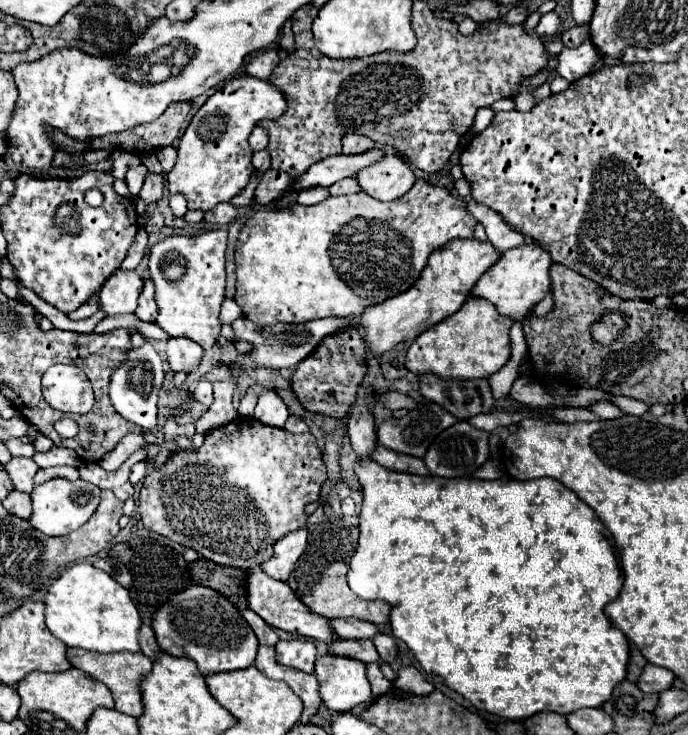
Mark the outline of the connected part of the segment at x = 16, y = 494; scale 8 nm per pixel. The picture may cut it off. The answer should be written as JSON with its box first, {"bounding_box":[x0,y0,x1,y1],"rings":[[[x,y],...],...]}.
{"bounding_box":[2,491,32,519],"rings":[[[12,491],[4,501],[2,505],[16,517],[20,519],[28,519],[32,515],[32,497],[28,493],[22,493],[22,491]]]}

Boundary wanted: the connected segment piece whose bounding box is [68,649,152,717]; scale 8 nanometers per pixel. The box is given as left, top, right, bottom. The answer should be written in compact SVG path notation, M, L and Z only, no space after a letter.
M68 649L68 659L70 659L72 667L82 669L84 673L88 673L94 679L102 681L112 691L114 701L116 701L116 711L132 715L132 717L144 715L140 683L144 681L146 675L150 675L152 659L148 659L142 653L108 653L108 655L100 655L100 653L92 653L92 651L84 651L84 649Z

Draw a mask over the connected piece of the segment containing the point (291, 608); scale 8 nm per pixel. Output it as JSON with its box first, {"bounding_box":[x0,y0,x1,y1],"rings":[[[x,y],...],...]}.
{"bounding_box":[248,567,338,643],"rings":[[[254,567],[252,571],[248,571],[248,605],[268,625],[278,627],[282,631],[312,637],[312,639],[318,639],[324,643],[332,643],[338,639],[338,635],[334,633],[334,629],[330,625],[330,619],[324,619],[322,615],[316,615],[308,607],[304,607],[304,603],[300,603],[300,599],[296,599],[296,595],[290,591],[290,587],[284,581],[274,581],[260,567]]]}

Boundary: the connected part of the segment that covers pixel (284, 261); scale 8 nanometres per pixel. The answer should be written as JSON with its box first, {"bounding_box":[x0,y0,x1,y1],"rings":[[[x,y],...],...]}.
{"bounding_box":[236,179,478,327],"rings":[[[418,179],[414,183],[414,187],[400,199],[390,201],[390,203],[382,203],[378,199],[370,199],[368,193],[360,191],[354,195],[342,195],[342,197],[328,197],[318,205],[300,205],[300,203],[290,203],[286,207],[280,209],[260,209],[254,213],[254,217],[246,223],[246,227],[240,231],[238,235],[238,249],[236,249],[236,303],[242,307],[244,317],[254,321],[256,325],[264,327],[264,325],[274,325],[278,321],[282,323],[306,323],[312,319],[322,319],[322,317],[356,317],[362,315],[362,311],[370,305],[382,303],[388,297],[394,297],[402,291],[406,291],[408,287],[414,285],[414,281],[420,277],[420,271],[424,269],[430,253],[442,245],[446,245],[452,239],[472,239],[474,237],[474,229],[476,229],[478,221],[468,213],[466,209],[466,201],[460,197],[454,197],[446,187],[440,185],[432,185],[424,179]]]}

